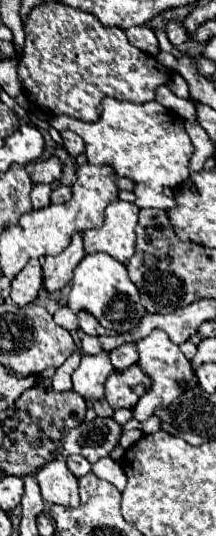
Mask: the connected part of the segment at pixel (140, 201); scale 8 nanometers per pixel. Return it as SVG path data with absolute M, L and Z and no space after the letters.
M107 97L101 107L101 117L93 123L85 123L67 115L51 117L49 123L57 131L75 131L85 141L85 155L89 163L111 165L121 177L133 179L133 193L137 195L135 203L139 207L173 209L177 201L165 197L163 189L175 189L189 177L189 159L193 153L193 143L185 133L183 119L175 111L159 105L157 101L135 105Z

